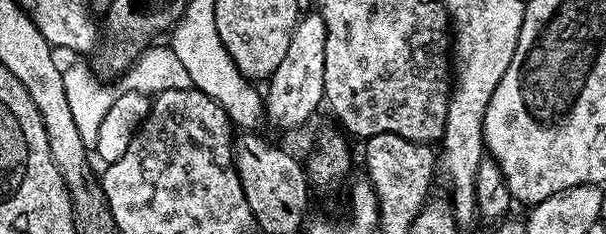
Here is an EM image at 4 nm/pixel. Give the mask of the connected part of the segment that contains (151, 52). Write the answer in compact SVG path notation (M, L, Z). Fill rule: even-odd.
M151 45L143 50L135 60L120 74L116 85L103 84L85 63L73 63L63 69L62 82L65 95L68 96L69 108L75 120L77 130L88 149L94 148L99 141L101 122L108 114L109 108L117 101L121 93L137 92L153 95L163 90L187 90L193 87L189 71L182 66L181 59L169 45Z

